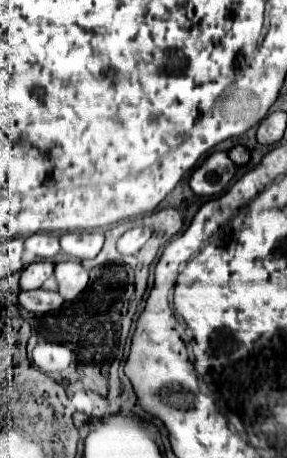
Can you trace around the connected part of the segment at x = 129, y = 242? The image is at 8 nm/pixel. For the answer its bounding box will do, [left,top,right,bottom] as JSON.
[118,226,152,254]

